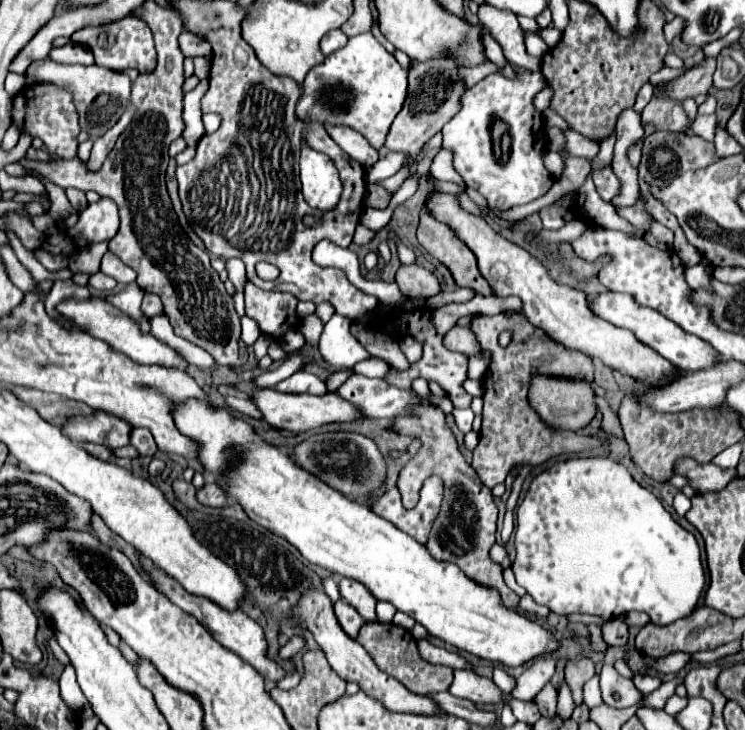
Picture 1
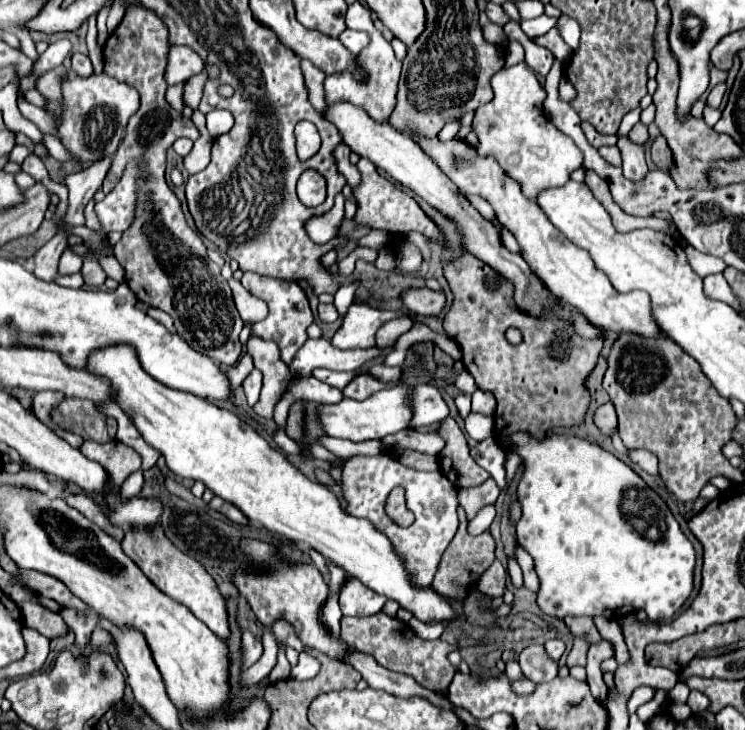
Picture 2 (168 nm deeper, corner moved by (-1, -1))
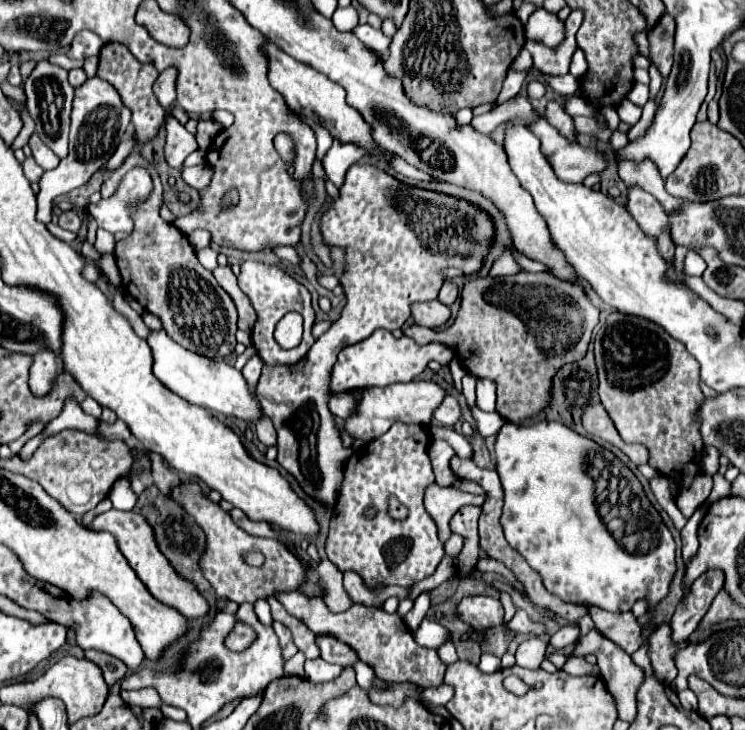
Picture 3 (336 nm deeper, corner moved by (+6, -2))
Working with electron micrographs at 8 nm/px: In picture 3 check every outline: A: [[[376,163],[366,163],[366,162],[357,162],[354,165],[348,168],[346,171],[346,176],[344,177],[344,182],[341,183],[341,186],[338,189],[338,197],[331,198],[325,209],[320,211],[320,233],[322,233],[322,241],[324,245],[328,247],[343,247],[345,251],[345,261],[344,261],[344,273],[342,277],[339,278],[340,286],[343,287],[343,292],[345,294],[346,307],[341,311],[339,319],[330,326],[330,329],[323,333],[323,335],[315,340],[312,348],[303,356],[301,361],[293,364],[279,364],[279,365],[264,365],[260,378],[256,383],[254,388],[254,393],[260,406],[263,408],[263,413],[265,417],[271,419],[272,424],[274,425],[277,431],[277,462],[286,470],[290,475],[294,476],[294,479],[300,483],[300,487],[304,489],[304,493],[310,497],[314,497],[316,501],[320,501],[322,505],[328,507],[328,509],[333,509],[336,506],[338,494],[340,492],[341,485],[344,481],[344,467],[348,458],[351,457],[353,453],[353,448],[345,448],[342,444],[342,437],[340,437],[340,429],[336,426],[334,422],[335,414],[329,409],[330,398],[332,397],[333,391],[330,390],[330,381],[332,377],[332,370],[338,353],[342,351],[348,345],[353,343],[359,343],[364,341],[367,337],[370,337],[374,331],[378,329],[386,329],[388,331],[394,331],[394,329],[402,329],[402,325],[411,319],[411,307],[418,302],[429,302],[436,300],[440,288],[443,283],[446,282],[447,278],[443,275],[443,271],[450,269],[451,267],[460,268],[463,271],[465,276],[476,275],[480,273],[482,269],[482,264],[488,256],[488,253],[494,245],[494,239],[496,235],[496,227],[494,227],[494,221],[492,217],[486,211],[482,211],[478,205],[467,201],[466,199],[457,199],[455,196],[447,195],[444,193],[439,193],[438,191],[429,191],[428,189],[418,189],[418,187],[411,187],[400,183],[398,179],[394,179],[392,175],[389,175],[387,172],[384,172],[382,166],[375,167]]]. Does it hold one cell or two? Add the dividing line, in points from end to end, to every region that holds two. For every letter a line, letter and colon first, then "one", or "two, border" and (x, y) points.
A: one

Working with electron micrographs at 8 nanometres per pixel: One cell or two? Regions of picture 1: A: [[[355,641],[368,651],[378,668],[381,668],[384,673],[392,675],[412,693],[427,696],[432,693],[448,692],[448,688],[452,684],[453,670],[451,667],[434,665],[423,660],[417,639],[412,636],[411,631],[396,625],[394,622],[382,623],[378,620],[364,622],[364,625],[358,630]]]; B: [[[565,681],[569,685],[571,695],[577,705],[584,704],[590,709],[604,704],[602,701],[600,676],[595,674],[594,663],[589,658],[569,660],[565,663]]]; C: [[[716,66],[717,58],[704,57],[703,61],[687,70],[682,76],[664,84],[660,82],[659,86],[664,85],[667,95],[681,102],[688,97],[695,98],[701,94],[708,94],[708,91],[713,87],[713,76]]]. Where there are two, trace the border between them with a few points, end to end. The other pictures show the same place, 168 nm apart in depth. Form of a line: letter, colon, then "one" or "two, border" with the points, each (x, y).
A: one
B: two, border (595, 675), (581, 688), (582, 703)
C: one

